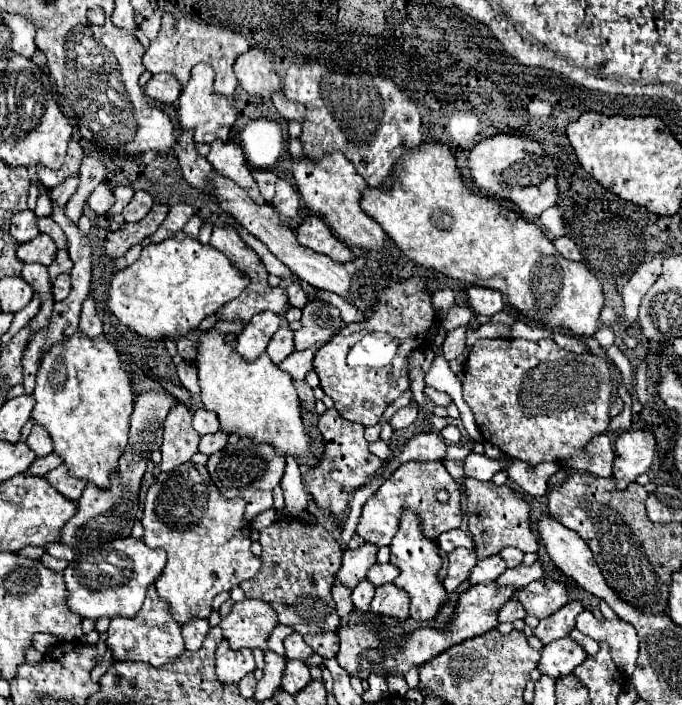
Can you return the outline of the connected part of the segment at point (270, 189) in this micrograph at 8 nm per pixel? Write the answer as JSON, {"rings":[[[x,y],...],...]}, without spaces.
{"rings":[[[258,169],[258,171],[252,171],[256,183],[258,183],[258,189],[262,193],[262,197],[266,199],[266,203],[272,201],[274,197],[274,185],[276,185],[276,179],[278,175],[274,171],[268,171],[268,169]]]}

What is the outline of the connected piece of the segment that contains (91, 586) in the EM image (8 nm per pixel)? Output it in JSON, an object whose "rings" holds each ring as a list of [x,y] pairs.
{"rings":[[[124,537],[104,543],[98,549],[90,549],[78,555],[64,569],[66,581],[66,607],[82,615],[84,619],[98,621],[102,617],[132,617],[140,611],[144,603],[146,589],[156,581],[156,577],[166,567],[166,551],[164,549],[148,549],[142,539]]]}

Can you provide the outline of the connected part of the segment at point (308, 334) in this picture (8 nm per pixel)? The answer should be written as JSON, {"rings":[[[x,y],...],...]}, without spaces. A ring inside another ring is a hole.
{"rings":[[[312,299],[302,309],[302,327],[294,333],[296,349],[308,349],[318,341],[326,341],[330,335],[336,335],[340,331],[340,311],[330,305],[322,303],[318,299]]]}

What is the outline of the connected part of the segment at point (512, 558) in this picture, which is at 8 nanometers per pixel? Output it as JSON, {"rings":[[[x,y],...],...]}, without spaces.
{"rings":[[[504,547],[498,555],[506,561],[508,567],[516,567],[516,565],[520,565],[520,563],[522,563],[522,557],[524,557],[524,553],[522,553],[520,549],[514,549],[514,547]]]}

